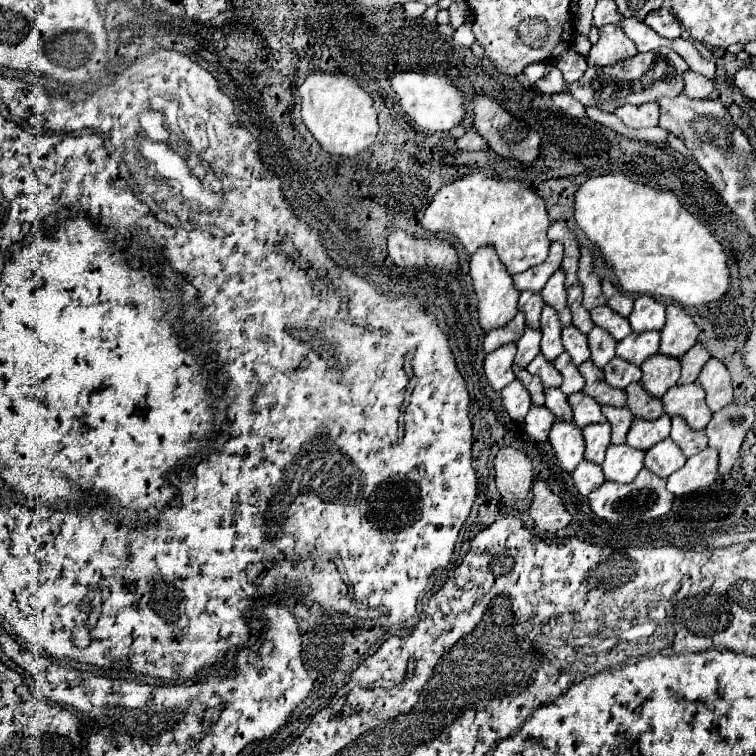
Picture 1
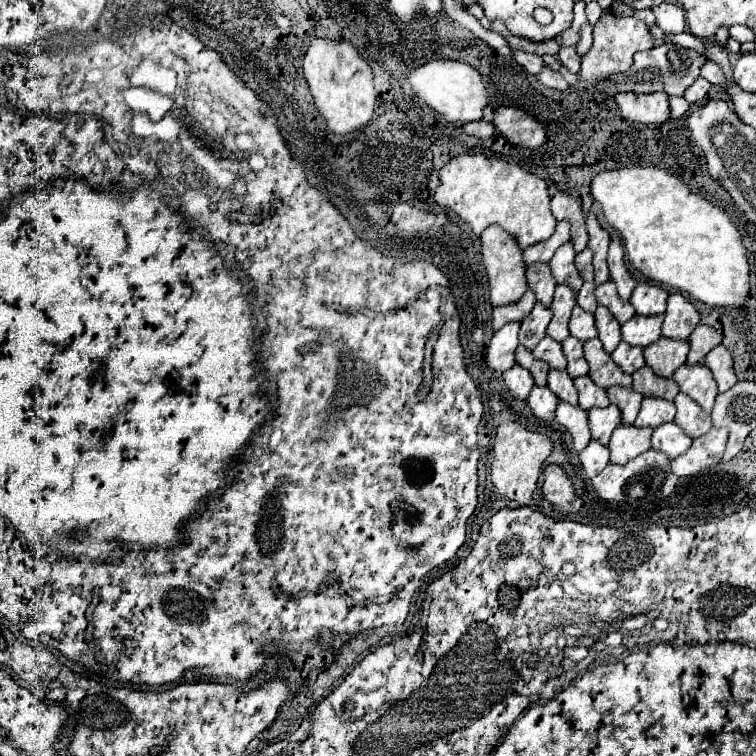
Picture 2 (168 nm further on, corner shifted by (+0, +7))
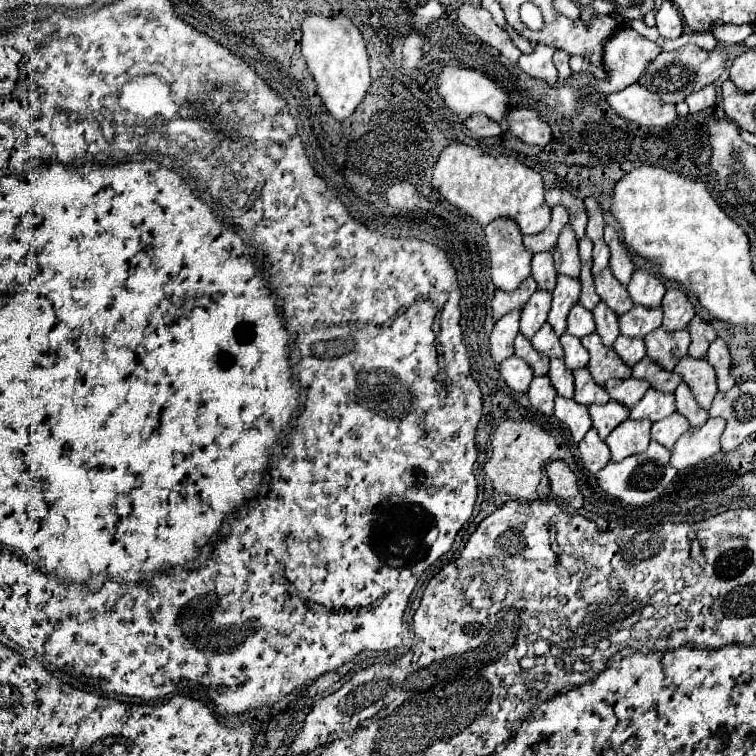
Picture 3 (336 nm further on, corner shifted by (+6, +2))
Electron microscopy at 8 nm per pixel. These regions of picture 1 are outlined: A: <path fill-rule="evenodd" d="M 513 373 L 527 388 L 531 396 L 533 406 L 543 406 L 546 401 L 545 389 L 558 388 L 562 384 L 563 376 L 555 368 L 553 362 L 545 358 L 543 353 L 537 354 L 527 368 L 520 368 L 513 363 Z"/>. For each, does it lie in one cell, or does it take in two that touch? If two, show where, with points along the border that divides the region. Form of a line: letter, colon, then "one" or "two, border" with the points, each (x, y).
A: two, border (525, 369), (536, 375), (545, 388)

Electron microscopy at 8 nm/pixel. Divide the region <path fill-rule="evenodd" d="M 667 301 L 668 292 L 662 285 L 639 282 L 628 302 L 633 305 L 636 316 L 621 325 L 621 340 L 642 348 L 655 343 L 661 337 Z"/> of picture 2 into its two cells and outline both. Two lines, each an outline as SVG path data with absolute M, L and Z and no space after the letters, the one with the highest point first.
M639 282L632 292L628 303L633 305L636 316L652 317L666 313L668 292L662 285Z
M664 315L641 317L635 316L621 325L620 336L628 345L648 347L661 337Z

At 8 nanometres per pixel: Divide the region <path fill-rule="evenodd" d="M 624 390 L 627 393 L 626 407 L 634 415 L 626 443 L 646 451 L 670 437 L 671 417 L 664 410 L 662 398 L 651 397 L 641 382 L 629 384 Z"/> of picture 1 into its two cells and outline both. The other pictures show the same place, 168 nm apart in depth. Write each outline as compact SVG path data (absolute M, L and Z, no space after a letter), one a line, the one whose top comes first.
M641 382L629 384L624 390L627 393L626 407L631 410L634 417L644 420L658 420L666 413L662 398L651 397Z
M666 413L660 416L658 420L644 420L634 417L627 434L626 443L632 448L643 451L649 450L661 440L670 437L671 426L671 417Z

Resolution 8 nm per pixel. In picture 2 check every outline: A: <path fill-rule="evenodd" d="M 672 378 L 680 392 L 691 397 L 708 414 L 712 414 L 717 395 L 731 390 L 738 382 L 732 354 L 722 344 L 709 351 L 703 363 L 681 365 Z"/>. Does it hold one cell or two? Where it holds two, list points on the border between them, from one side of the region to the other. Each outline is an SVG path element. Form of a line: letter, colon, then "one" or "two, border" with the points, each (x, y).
A: two, border (702, 363), (714, 378), (718, 393)

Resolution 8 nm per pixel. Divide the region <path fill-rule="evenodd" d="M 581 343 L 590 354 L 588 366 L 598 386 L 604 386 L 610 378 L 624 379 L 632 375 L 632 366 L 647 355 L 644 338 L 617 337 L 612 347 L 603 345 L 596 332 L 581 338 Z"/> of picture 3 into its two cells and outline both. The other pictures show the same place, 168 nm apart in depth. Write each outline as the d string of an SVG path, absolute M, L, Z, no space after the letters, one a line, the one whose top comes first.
M596 332L581 338L581 343L590 354L588 366L591 376L598 386L604 386L610 378L624 379L632 375L632 367L618 356L615 349L603 345Z
M620 334L612 348L630 367L635 366L647 355L644 338L627 338L627 336Z

